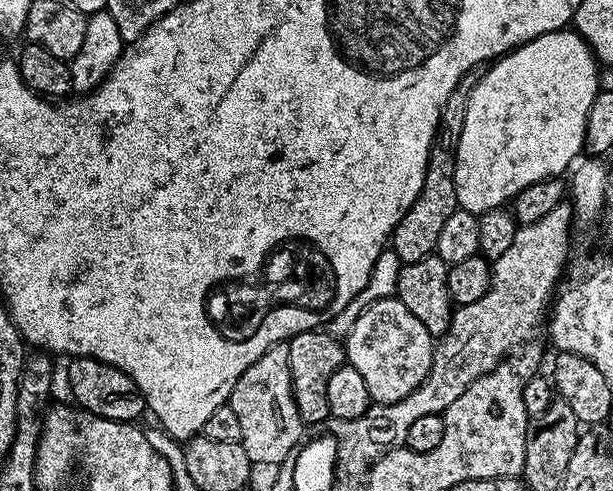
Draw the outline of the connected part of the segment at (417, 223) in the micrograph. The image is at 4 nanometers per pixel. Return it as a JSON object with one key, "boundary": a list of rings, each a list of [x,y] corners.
{"boundary":[[[475,66],[465,76],[461,76],[457,88],[449,92],[449,100],[445,100],[441,108],[439,123],[429,148],[427,171],[421,184],[421,192],[417,200],[413,200],[411,207],[403,213],[389,239],[389,249],[397,252],[400,263],[406,264],[432,257],[436,253],[435,245],[441,236],[441,228],[445,228],[445,220],[449,220],[449,216],[453,216],[459,209],[455,183],[455,149],[461,140],[461,132],[465,132],[465,112],[469,108],[471,93],[473,88],[477,88],[484,73],[483,66]]]}

